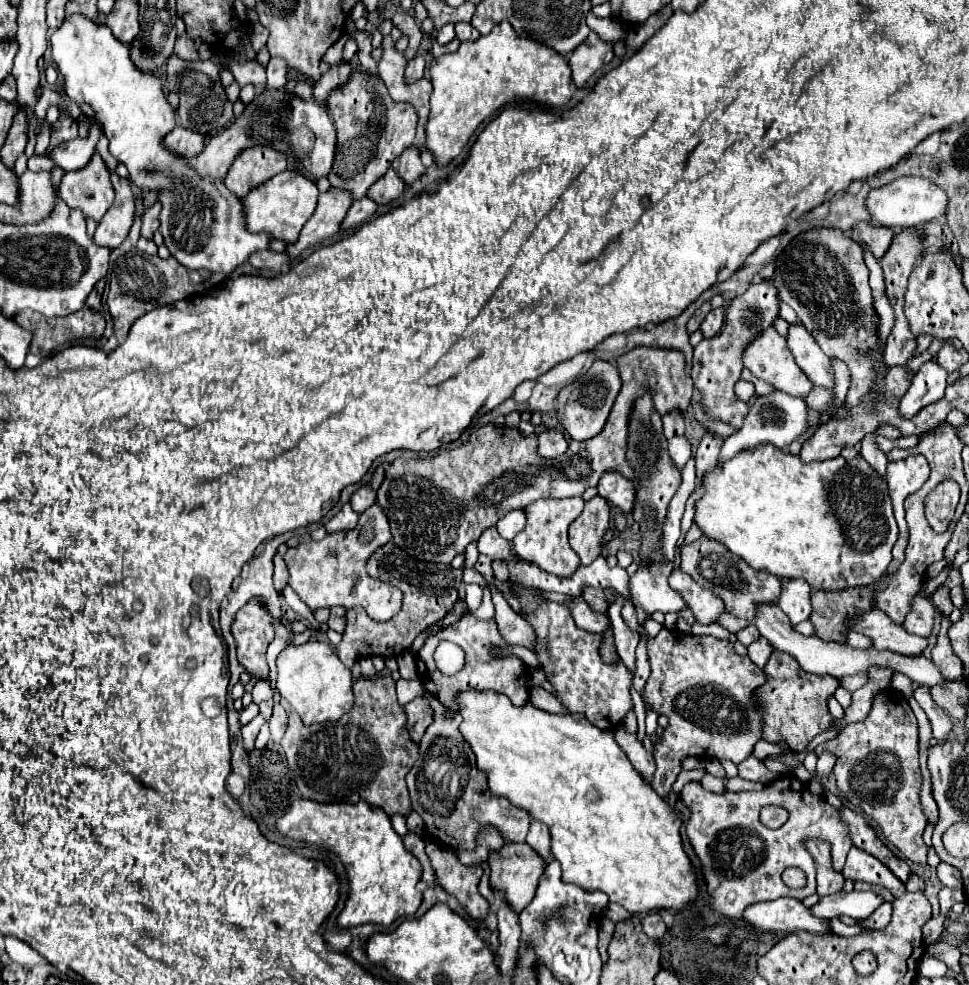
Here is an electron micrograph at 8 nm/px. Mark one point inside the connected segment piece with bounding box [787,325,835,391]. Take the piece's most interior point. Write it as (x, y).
(816, 365)

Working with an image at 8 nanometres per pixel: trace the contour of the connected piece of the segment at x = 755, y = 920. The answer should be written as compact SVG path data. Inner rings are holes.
M775 899L745 909L743 919L761 931L807 931L813 935L831 933L829 919L815 919L799 899Z

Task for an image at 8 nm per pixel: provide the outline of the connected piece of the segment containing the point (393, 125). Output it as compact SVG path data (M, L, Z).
M355 69L347 83L339 85L325 101L337 129L339 151L335 151L335 167L327 179L333 187L349 189L353 199L361 199L375 179L383 177L391 161L413 145L417 129L417 111L409 103L395 103L387 97L383 83L377 85L377 75Z

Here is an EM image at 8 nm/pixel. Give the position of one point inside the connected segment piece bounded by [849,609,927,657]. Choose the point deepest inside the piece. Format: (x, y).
(887, 636)

